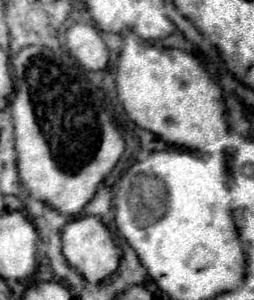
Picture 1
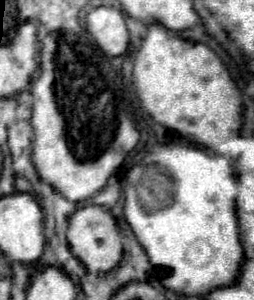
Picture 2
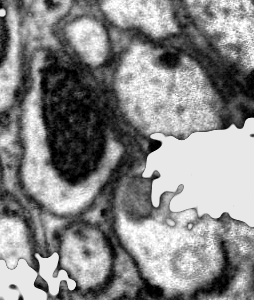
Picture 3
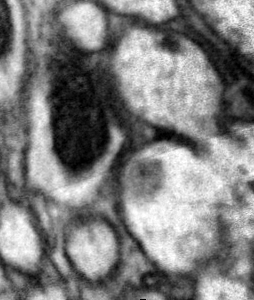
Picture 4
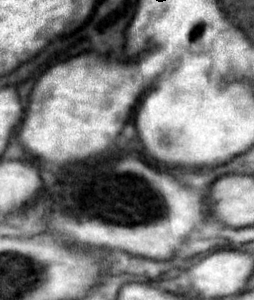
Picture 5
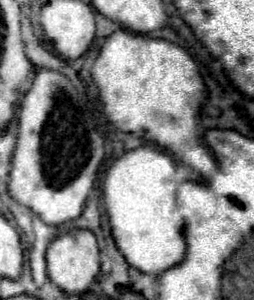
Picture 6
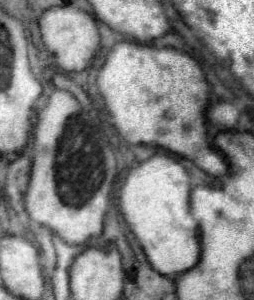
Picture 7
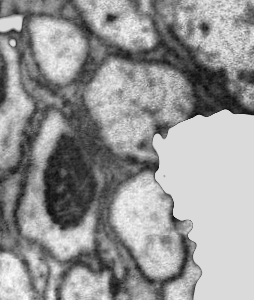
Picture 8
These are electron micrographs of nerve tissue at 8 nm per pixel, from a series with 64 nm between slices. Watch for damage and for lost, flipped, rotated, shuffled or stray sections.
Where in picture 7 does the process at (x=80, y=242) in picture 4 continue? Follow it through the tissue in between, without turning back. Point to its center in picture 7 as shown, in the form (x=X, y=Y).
(x=96, y=276)

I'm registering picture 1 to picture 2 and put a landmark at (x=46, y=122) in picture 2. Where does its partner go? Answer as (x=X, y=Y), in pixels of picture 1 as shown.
(x=31, y=143)

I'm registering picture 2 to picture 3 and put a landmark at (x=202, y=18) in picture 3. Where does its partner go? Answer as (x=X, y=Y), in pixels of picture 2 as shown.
(x=218, y=8)

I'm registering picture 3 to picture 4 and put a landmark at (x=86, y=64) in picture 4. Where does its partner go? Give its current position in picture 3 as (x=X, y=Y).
(x=84, y=79)

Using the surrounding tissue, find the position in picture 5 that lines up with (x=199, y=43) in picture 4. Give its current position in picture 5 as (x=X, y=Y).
(x=45, y=69)

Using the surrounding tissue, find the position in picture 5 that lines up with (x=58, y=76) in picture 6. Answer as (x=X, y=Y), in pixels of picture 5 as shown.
(x=59, y=202)

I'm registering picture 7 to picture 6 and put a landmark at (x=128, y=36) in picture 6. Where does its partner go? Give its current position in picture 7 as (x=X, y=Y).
(x=135, y=45)

